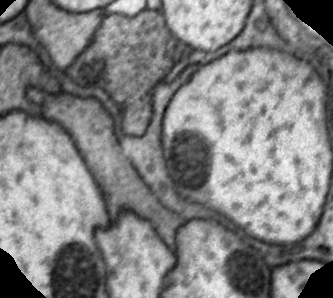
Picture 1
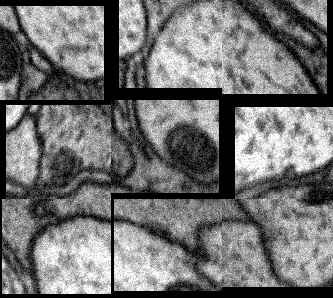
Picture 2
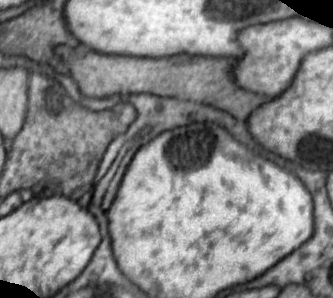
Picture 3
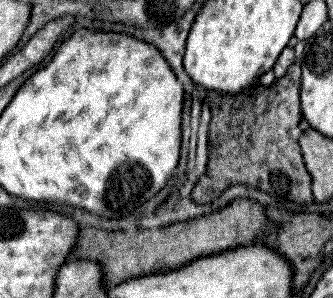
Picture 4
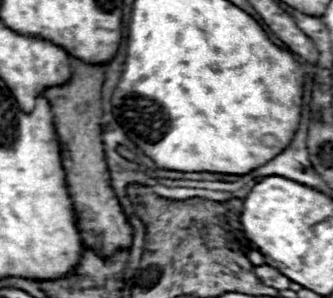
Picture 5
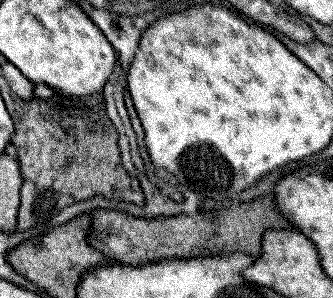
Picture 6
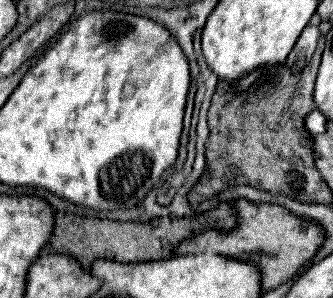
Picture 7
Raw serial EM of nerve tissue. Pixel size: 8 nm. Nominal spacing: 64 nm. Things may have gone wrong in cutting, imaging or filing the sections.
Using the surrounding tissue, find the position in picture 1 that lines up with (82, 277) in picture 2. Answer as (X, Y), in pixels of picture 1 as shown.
(20, 180)

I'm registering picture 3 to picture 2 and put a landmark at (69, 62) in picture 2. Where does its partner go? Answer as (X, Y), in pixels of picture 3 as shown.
(41, 213)

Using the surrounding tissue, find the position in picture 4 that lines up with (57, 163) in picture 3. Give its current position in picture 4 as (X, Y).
(251, 118)

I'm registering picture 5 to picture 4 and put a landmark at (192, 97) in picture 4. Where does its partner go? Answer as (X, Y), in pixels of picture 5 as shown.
(240, 186)

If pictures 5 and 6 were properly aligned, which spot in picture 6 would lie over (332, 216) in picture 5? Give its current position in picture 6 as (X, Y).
(61, 4)

